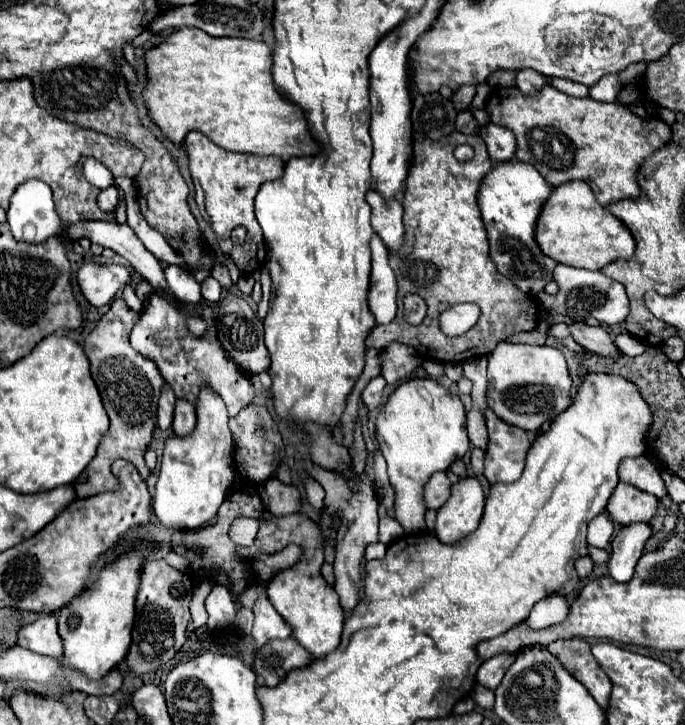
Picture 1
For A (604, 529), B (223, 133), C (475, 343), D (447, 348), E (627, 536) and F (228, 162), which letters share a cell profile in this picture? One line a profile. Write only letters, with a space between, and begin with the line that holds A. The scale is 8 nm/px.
A
B
C D
E
F

